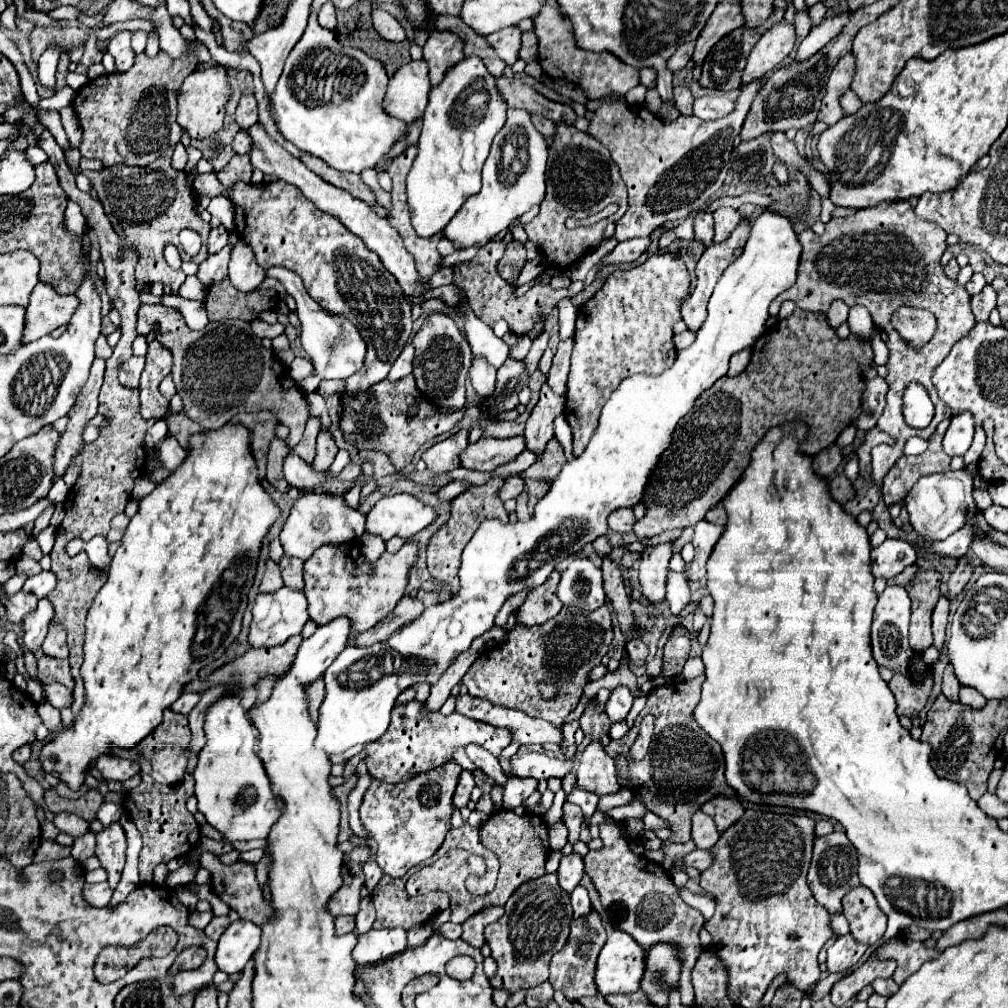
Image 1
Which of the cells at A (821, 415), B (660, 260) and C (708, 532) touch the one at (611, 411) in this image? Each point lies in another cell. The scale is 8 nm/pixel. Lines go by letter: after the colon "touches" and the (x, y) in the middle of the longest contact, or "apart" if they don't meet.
A: touches (674, 431)
B: touches (614, 391)
C: apart

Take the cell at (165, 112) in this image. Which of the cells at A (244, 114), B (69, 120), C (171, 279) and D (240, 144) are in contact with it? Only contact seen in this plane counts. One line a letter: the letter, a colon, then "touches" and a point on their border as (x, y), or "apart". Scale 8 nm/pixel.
A: apart
B: touches (78, 124)
C: touches (137, 165)
D: apart

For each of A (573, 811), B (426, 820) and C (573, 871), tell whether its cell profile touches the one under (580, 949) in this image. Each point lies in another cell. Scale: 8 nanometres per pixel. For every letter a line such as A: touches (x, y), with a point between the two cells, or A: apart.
A: apart
B: apart
C: apart

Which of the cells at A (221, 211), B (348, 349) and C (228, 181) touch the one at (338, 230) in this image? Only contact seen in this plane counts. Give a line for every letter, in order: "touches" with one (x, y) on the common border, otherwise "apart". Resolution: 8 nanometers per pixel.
A: touches (232, 204)
B: touches (329, 312)
C: touches (224, 186)

